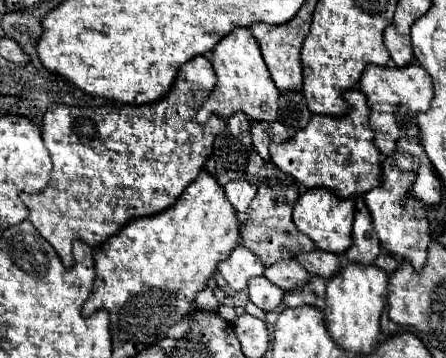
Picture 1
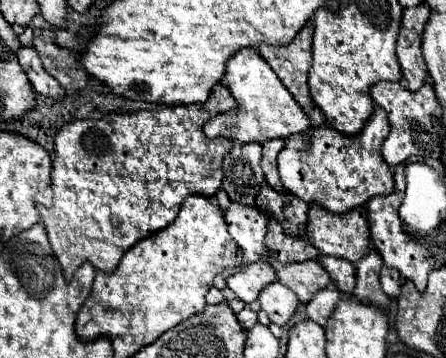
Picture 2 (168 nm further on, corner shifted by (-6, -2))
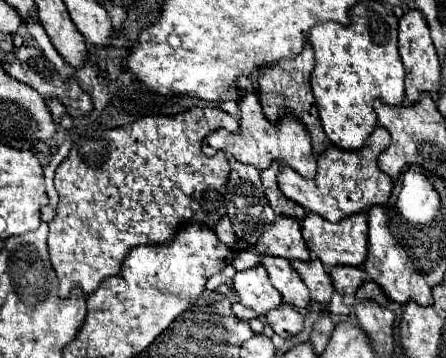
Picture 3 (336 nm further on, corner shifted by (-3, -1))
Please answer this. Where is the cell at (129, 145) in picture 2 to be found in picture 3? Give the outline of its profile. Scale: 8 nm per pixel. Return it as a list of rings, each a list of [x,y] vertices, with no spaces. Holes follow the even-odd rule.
[[[192,108],[192,110],[186,110],[184,114],[176,114],[176,116],[146,116],[146,118],[140,118],[138,122],[130,124],[130,126],[124,126],[124,128],[114,128],[114,130],[98,130],[98,132],[92,132],[92,134],[86,134],[82,136],[80,140],[76,140],[72,144],[72,150],[68,154],[68,158],[58,166],[56,170],[56,176],[54,176],[54,186],[56,186],[56,192],[60,196],[60,202],[56,206],[56,216],[54,220],[48,224],[50,226],[50,234],[48,234],[48,252],[50,252],[50,262],[58,274],[58,280],[60,280],[60,290],[58,294],[62,298],[66,298],[70,294],[70,290],[74,286],[80,286],[82,292],[88,296],[92,294],[100,282],[108,276],[116,276],[122,268],[122,262],[124,258],[128,256],[128,252],[136,246],[142,246],[142,244],[166,244],[170,240],[174,240],[176,232],[180,226],[184,224],[204,224],[208,228],[216,228],[216,224],[222,220],[222,216],[226,216],[226,210],[224,210],[224,204],[222,204],[222,198],[226,194],[226,182],[228,182],[228,174],[230,174],[230,164],[226,160],[224,154],[216,154],[212,158],[204,156],[200,146],[204,142],[204,138],[218,130],[218,128],[224,128],[228,132],[238,132],[238,120],[234,120],[230,114],[226,114],[224,110],[218,110],[218,108]]]

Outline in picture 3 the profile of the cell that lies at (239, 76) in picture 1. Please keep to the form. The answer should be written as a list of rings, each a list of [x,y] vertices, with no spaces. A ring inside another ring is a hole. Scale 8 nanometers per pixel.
[[[246,76],[240,78],[238,88],[242,90],[242,98],[240,98],[240,104],[238,104],[240,112],[242,112],[240,132],[232,134],[228,130],[216,130],[216,132],[208,134],[204,144],[202,144],[204,154],[212,156],[216,152],[228,152],[238,162],[250,164],[258,170],[266,170],[272,162],[280,162],[284,166],[290,166],[292,170],[296,170],[304,178],[314,178],[316,176],[316,156],[312,154],[312,144],[310,144],[306,128],[292,116],[288,116],[288,118],[284,116],[280,124],[270,124],[266,120],[266,116],[262,114],[262,106],[258,102],[252,78],[250,80]]]

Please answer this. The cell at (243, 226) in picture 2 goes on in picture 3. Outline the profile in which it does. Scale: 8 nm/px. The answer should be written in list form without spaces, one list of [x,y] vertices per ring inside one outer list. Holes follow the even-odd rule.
[[[262,258],[262,266],[268,270],[270,282],[282,292],[282,298],[286,304],[298,308],[300,312],[308,310],[312,304],[312,298],[308,294],[308,288],[292,268],[292,264],[284,258]]]

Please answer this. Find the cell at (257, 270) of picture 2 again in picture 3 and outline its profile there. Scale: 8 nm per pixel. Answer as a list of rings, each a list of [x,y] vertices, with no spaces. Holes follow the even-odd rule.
[[[254,266],[234,276],[234,290],[244,306],[250,306],[258,314],[268,314],[282,304],[282,294],[270,284],[264,266]]]

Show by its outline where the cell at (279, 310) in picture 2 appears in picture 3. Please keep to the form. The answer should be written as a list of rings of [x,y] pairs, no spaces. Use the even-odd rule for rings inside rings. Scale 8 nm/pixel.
[[[282,304],[282,306],[274,308],[274,310],[270,310],[268,316],[266,316],[266,320],[268,320],[268,324],[272,326],[272,330],[274,330],[278,336],[282,336],[282,338],[296,336],[296,334],[300,334],[302,328],[304,328],[304,318],[302,318],[302,314],[300,314],[294,306],[286,306],[286,304]]]

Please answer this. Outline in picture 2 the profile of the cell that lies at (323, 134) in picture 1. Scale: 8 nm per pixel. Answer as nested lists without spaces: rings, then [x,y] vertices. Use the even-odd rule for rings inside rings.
[[[377,105],[373,107],[371,117],[367,119],[365,127],[357,135],[343,135],[343,133],[339,133],[339,131],[327,127],[327,125],[311,127],[311,131],[307,131],[307,135],[303,135],[307,139],[305,149],[295,151],[293,149],[293,139],[287,139],[285,147],[277,155],[281,181],[283,181],[287,191],[295,193],[305,203],[319,203],[321,207],[327,207],[333,213],[345,213],[345,211],[351,211],[355,207],[365,205],[371,197],[389,195],[393,191],[393,173],[391,173],[389,165],[385,163],[385,159],[381,157],[381,145],[383,145],[387,135],[389,135],[389,121],[387,121],[385,111],[379,109]]]

